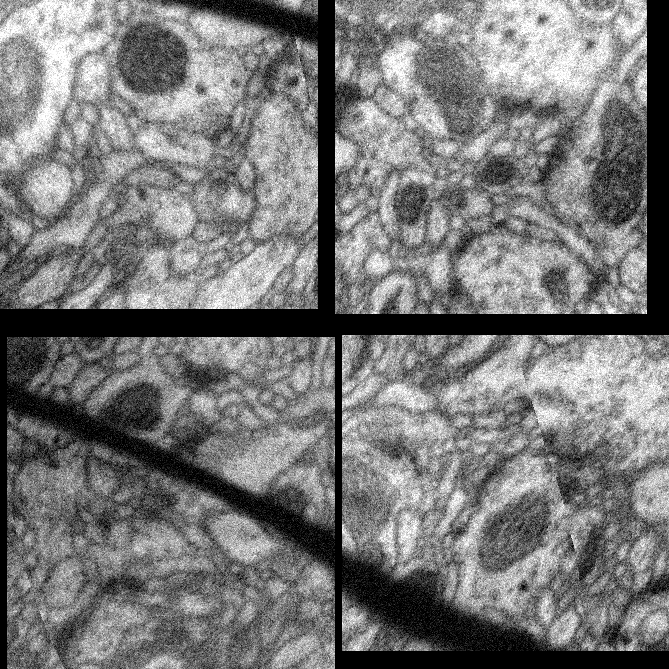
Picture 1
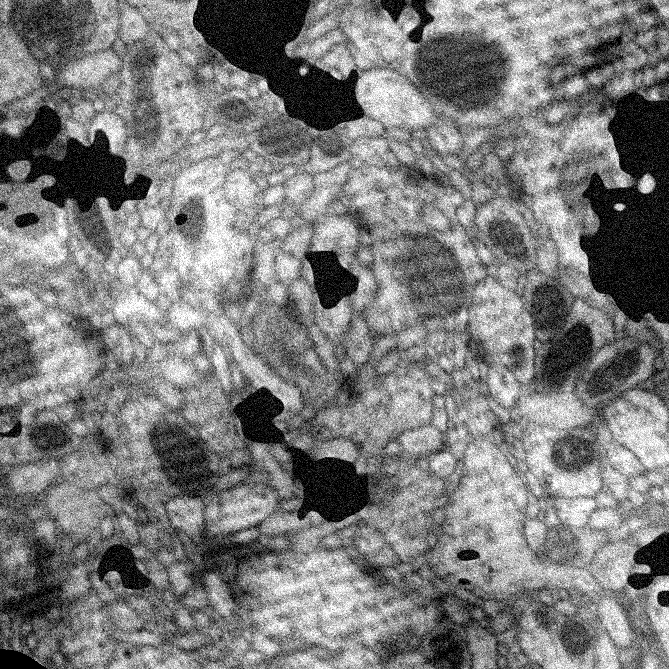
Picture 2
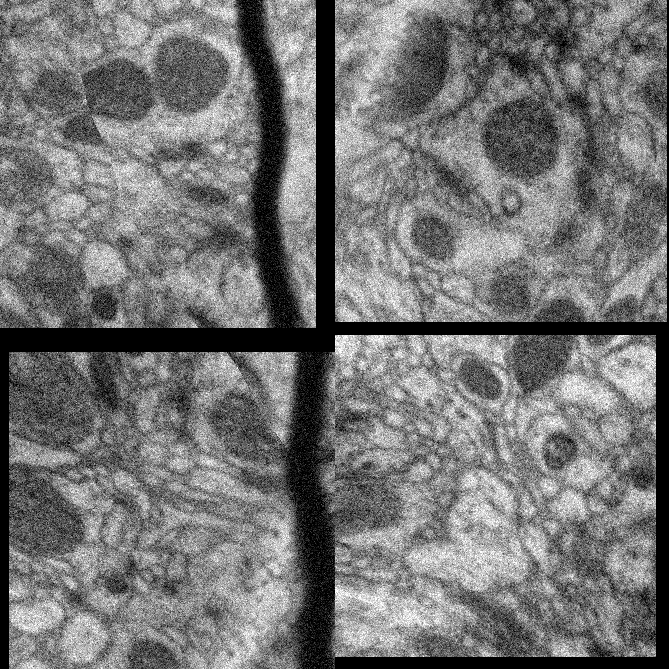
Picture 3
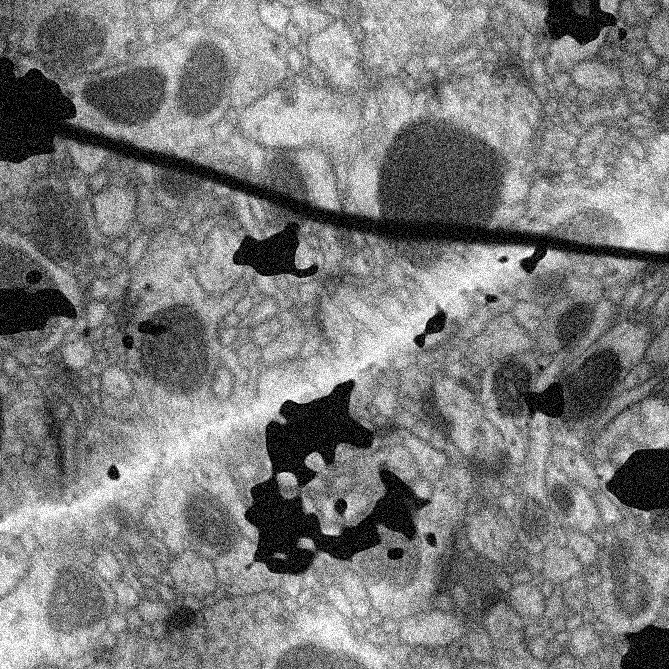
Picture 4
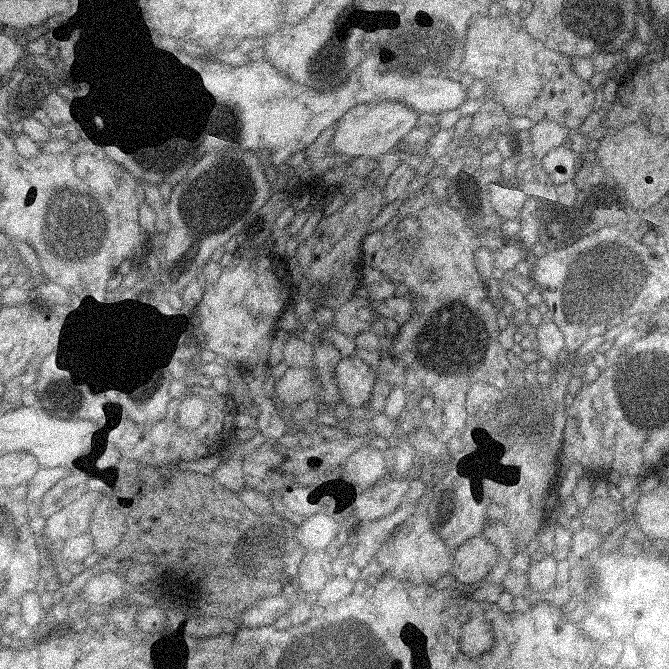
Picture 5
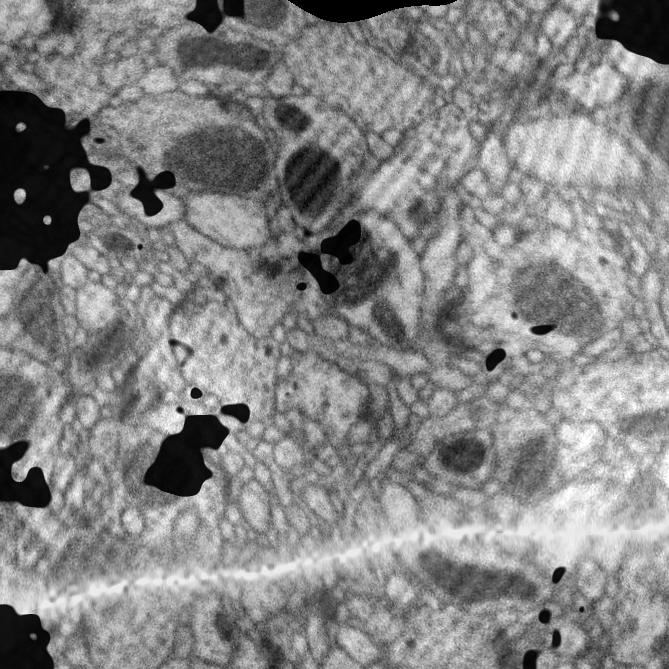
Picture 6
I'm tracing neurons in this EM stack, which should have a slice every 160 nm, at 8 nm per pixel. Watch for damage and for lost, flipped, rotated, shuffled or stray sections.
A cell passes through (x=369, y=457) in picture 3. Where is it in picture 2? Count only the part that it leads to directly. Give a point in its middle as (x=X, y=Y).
(x=421, y=443)

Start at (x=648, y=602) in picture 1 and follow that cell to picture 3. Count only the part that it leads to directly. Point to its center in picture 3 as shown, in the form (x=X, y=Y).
(x=387, y=306)

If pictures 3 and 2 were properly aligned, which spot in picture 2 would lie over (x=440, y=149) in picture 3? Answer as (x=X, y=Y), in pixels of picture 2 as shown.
(x=524, y=167)

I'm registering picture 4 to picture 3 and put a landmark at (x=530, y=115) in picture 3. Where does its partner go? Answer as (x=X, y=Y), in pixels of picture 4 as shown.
(x=585, y=226)

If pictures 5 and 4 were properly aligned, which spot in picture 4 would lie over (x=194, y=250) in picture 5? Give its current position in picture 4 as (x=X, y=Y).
(x=427, y=272)

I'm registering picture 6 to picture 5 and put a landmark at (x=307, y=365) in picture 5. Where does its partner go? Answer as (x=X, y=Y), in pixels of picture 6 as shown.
(x=282, y=468)

